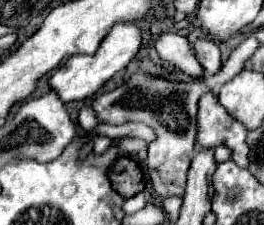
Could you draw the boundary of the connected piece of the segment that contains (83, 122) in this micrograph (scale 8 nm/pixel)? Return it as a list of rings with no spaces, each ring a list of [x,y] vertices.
[[[84,106],[78,114],[78,126],[86,132],[92,132],[96,126],[98,126],[98,120],[96,120],[96,114],[92,112],[90,106]]]

